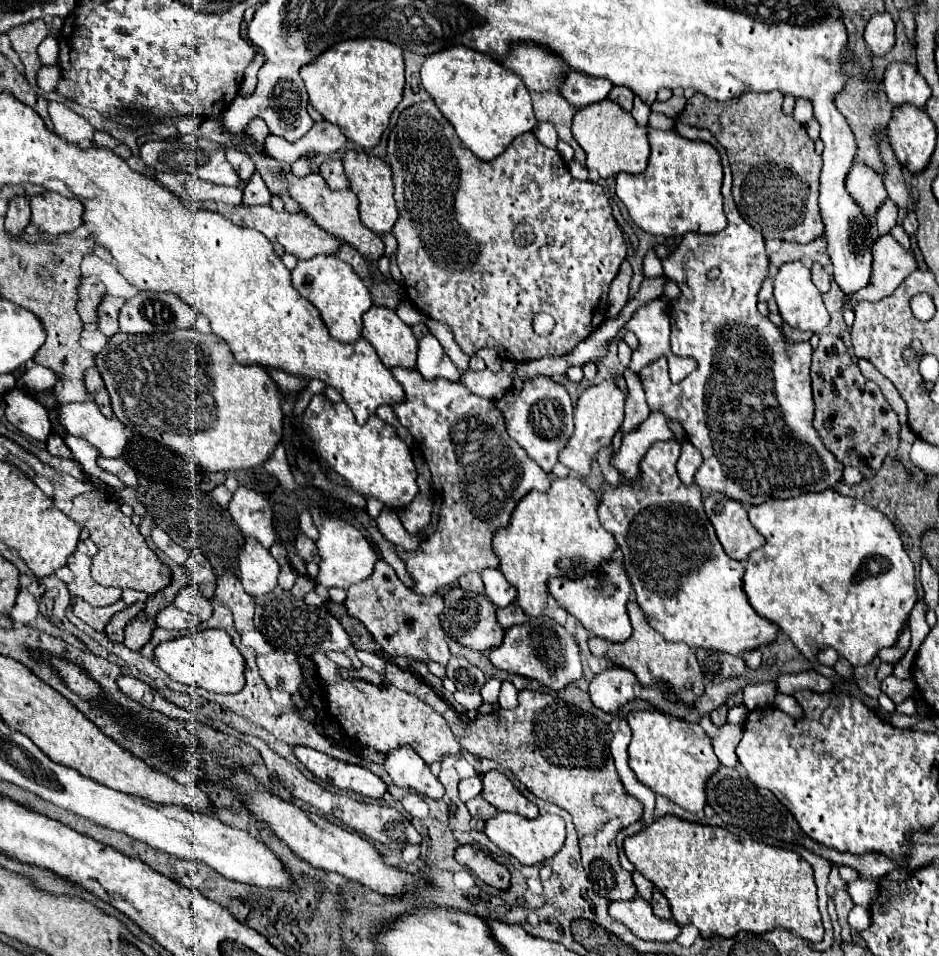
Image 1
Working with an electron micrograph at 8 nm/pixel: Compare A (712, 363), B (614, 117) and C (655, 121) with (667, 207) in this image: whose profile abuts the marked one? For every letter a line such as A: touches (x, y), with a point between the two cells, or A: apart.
A: touches (707, 142)
B: touches (647, 159)
C: touches (661, 129)

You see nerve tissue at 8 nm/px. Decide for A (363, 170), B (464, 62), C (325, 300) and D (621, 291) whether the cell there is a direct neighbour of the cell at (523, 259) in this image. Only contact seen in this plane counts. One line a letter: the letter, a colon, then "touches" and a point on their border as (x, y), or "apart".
A: touches (393, 193)
B: touches (464, 142)
C: apart
D: touches (609, 287)

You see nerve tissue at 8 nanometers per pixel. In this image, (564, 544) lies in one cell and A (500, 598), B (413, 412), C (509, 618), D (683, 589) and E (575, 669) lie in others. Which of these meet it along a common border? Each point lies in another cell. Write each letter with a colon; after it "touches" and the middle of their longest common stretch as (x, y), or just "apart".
A: touches (509, 583)
B: touches (511, 515)
C: touches (521, 609)
D: touches (603, 527)
E: touches (549, 618)

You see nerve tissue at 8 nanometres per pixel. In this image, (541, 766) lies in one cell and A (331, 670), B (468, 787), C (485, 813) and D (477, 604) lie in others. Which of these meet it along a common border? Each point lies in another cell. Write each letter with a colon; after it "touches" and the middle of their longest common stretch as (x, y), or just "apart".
A: touches (434, 709)
B: apart
C: apart
D: apart

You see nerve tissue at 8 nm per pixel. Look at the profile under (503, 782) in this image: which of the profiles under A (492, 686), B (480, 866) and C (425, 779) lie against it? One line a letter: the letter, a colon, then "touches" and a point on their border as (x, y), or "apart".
A: apart
B: apart
C: apart

